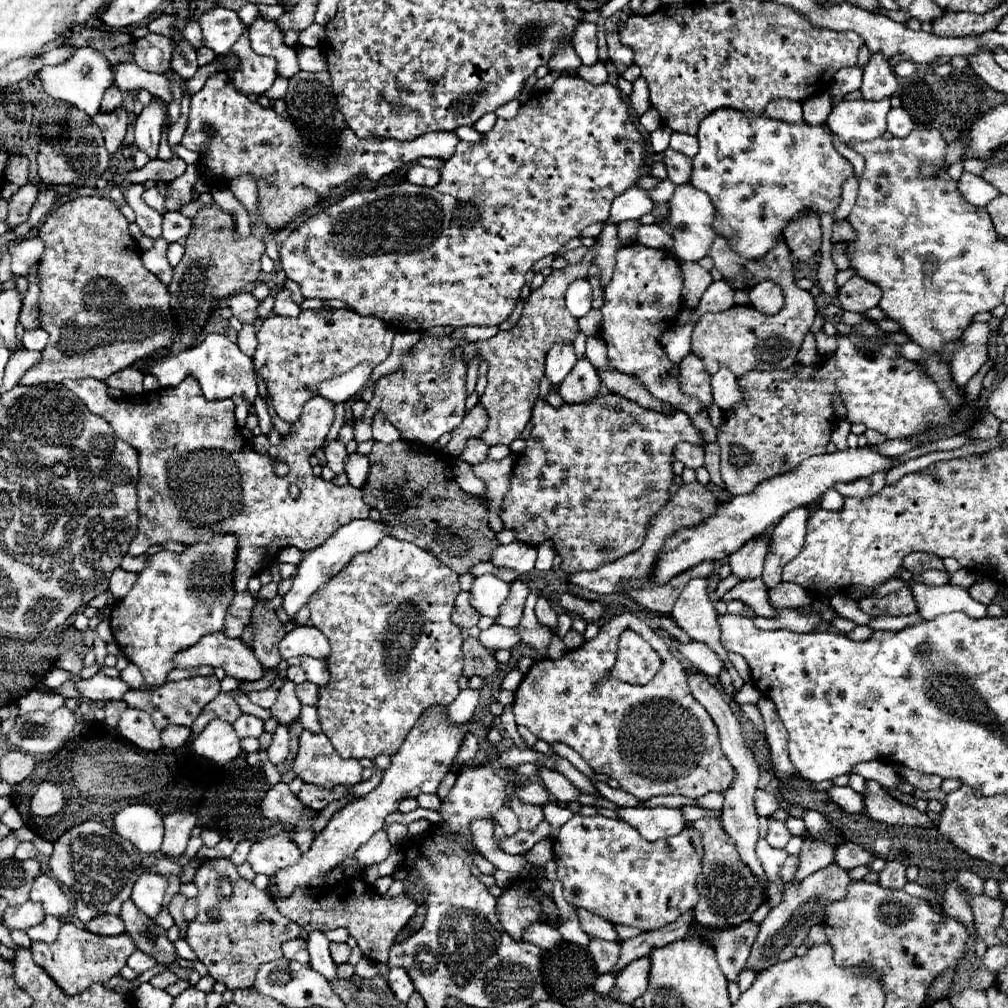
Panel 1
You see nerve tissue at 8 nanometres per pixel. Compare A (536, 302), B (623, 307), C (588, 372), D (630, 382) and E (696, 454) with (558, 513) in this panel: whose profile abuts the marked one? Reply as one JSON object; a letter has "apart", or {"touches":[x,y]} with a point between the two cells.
{"A":{"touches":[533,409]},"B":{"touches":[694,423]},"C":{"touches":[584,402]},"D":{"touches":[639,404]},"E":{"touches":[687,442]}}

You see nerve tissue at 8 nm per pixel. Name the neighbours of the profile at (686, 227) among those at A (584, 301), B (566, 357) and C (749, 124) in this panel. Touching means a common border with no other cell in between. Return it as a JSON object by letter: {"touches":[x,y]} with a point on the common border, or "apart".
{"A":"apart","B":"apart","C":{"touches":[711,202]}}

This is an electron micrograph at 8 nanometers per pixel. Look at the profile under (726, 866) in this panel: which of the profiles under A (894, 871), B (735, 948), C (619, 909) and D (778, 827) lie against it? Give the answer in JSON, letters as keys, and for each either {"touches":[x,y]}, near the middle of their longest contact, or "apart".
{"A":"apart","B":{"touches":[739,924]},"C":{"touches":[700,864]},"D":"apart"}

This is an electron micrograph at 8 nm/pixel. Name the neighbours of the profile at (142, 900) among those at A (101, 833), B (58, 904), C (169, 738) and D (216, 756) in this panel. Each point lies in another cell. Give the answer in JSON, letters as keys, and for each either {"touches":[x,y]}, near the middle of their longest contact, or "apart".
{"A":{"touches":[139,876]},"B":"apart","C":"apart","D":"apart"}

